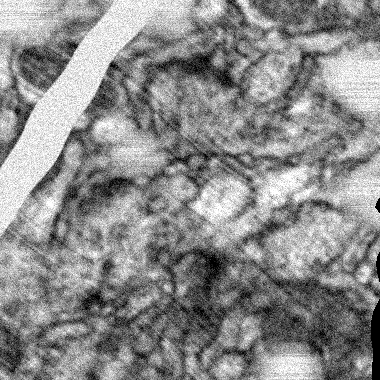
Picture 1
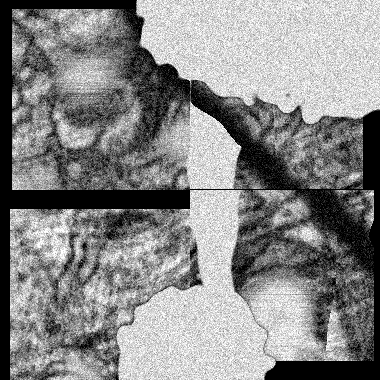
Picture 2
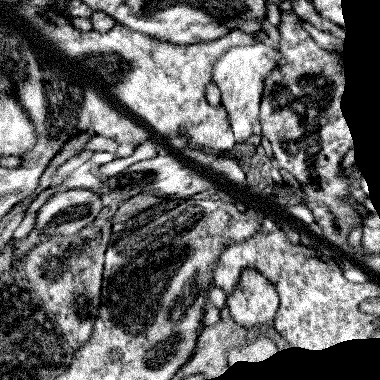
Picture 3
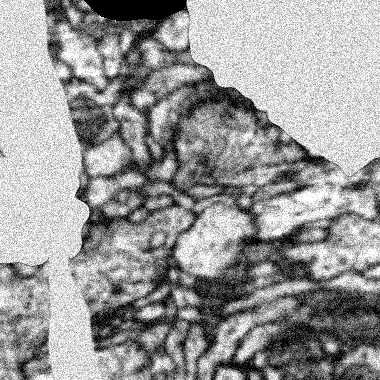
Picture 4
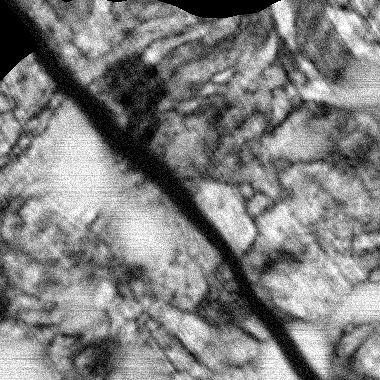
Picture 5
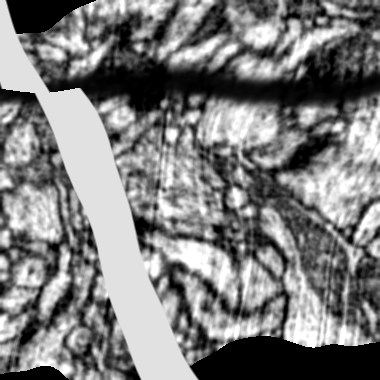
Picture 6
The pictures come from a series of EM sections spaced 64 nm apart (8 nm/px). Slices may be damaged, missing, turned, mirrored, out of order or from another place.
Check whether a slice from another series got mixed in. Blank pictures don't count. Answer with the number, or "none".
3

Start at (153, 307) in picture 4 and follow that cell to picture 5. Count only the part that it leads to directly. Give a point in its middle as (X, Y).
(138, 306)

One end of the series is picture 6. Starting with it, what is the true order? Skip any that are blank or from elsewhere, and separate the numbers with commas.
6, 5, 2, 1, 4

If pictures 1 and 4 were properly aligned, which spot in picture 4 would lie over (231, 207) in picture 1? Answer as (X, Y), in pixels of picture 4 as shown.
(222, 233)

